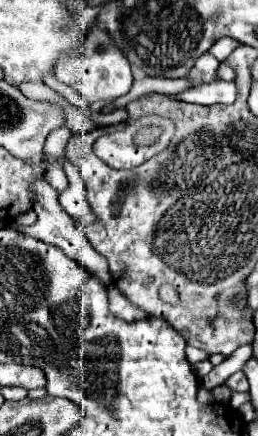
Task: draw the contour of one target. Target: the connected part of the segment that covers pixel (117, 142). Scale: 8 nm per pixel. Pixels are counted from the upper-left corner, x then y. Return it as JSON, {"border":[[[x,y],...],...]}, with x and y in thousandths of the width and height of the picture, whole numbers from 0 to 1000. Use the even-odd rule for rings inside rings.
{"border":[[[574,266],[574,271],[543,271],[527,280],[512,280],[512,289],[488,289],[457,303],[388,312],[364,326],[364,349],[380,362],[395,362],[426,385],[519,385],[543,381],[550,372],[581,367],[589,358],[605,358],[612,349],[628,349],[674,303],[674,284],[643,271],[612,271],[612,266]],[[566,284],[620,284],[620,317],[597,330],[574,335],[535,335],[519,326],[527,307],[543,303],[543,294],[558,294]]]}

